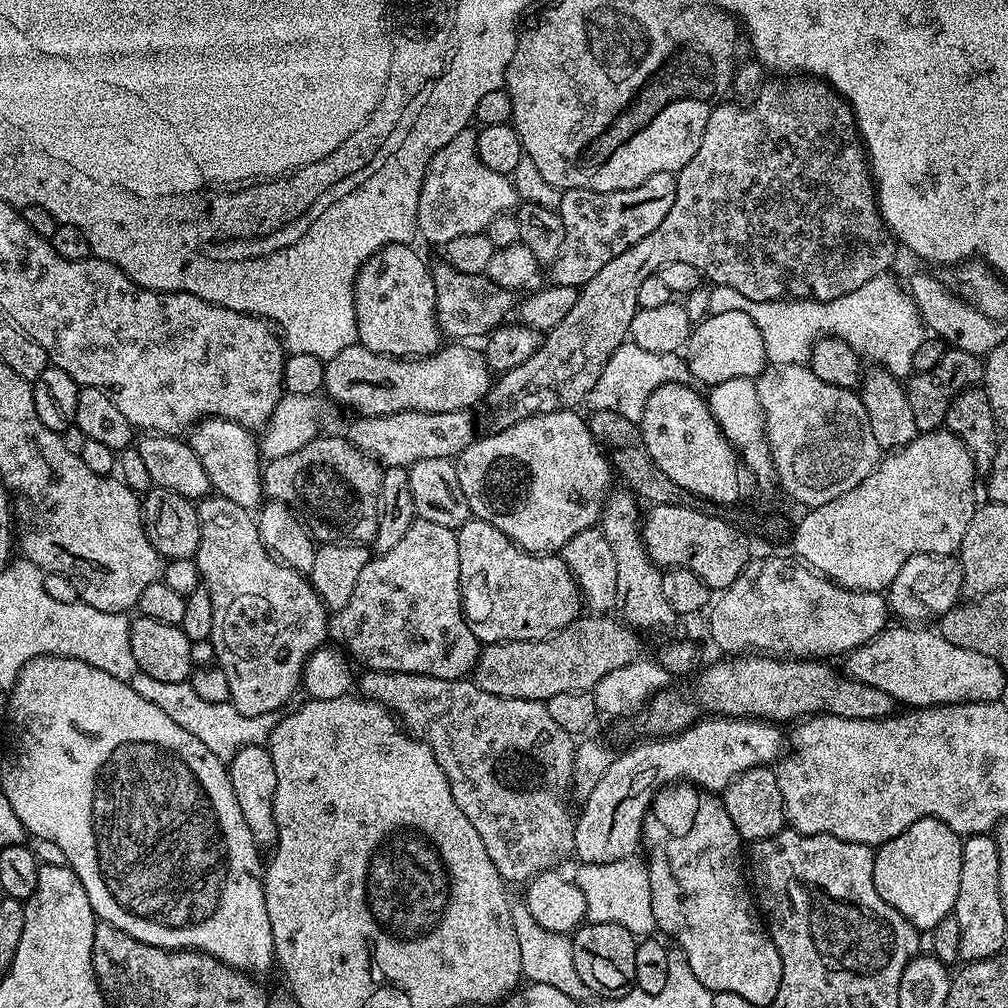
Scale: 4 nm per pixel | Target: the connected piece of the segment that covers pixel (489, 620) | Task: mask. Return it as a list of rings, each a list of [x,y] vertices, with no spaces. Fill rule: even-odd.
[[[468,520],[455,529],[455,534],[458,542],[460,600],[464,604],[464,616],[470,630],[480,639],[481,645],[500,644],[503,640],[546,640],[567,624],[573,624],[581,615],[580,587],[559,555],[526,552],[510,537],[502,534],[502,530],[490,526],[490,522],[485,520]]]

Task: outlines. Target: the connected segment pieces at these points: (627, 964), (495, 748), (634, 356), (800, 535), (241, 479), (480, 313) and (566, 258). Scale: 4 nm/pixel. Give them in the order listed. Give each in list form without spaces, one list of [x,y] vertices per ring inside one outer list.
[[[585,922],[571,933],[570,939],[574,954],[574,970],[578,970],[578,978],[582,978],[589,993],[596,995],[597,992],[600,996],[619,998],[633,991],[636,983],[634,954],[638,940],[630,930],[626,930],[626,926],[610,922]]]
[[[371,670],[363,673],[365,676],[358,680],[358,692],[366,700],[373,700],[382,706],[389,708],[393,716],[397,717],[407,731],[416,739],[421,740],[438,758],[438,766],[442,766],[442,774],[450,782],[450,794],[454,794],[454,802],[458,802],[458,810],[470,818],[474,830],[478,830],[478,838],[482,838],[482,846],[486,846],[486,854],[490,854],[490,862],[494,862],[494,870],[509,885],[527,885],[535,876],[542,872],[559,869],[559,864],[564,864],[573,859],[575,853],[574,832],[576,830],[576,816],[574,808],[568,805],[572,796],[572,775],[574,774],[574,762],[576,761],[577,741],[554,718],[550,718],[550,710],[547,703],[539,700],[523,700],[522,698],[502,698],[498,694],[486,694],[471,679],[447,680],[446,678],[434,678],[422,674],[410,674],[409,672],[374,672]]]
[[[627,340],[614,350],[609,362],[606,362],[606,366],[603,367],[602,374],[599,375],[598,382],[594,384],[586,402],[592,410],[616,412],[616,414],[624,416],[626,420],[639,423],[650,394],[658,386],[664,384],[691,385],[692,383],[692,371],[689,369],[687,359],[681,353],[655,353]]]
[[[947,430],[919,433],[906,447],[889,451],[854,490],[834,498],[834,502],[808,508],[796,524],[792,548],[809,568],[851,592],[883,593],[894,582],[906,558],[914,554],[950,556],[959,553],[970,518],[974,518],[978,507],[976,479],[978,473],[970,450],[966,450],[956,435]]]
[[[210,416],[191,429],[190,443],[206,470],[206,478],[210,478],[215,495],[230,498],[230,502],[238,502],[238,506],[249,510],[261,507],[265,499],[262,457],[257,437],[249,429],[238,422]]]
[[[440,262],[432,268],[432,277],[434,278],[434,290],[436,291],[436,321],[440,323],[440,331],[448,338],[468,338],[464,336],[487,337],[493,328],[499,328],[505,323],[508,311],[513,311],[514,300],[512,304],[513,293],[507,288],[499,288],[493,280],[489,280],[487,275],[466,274],[454,270],[447,262]]]
[[[671,172],[654,174],[654,178],[646,178],[642,186],[630,190],[595,192],[581,188],[567,189],[561,195],[558,213],[562,222],[568,220],[565,236],[572,236],[572,240],[567,240],[568,244],[562,242],[560,256],[550,268],[551,283],[579,289],[590,282],[590,278],[594,278],[594,274],[610,262],[610,258],[618,258],[618,254],[630,250],[634,242],[646,238],[650,230],[658,230],[658,226],[662,226],[662,218],[670,214],[675,197],[676,177]]]

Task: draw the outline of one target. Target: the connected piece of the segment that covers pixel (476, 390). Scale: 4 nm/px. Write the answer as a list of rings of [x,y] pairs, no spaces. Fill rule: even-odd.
[[[359,342],[351,344],[325,363],[323,391],[337,405],[353,408],[356,416],[475,409],[475,404],[479,400],[481,403],[491,390],[494,373],[479,347],[467,348],[464,342],[449,344],[452,344],[449,348],[441,346],[433,356],[419,358],[387,356],[363,348]]]

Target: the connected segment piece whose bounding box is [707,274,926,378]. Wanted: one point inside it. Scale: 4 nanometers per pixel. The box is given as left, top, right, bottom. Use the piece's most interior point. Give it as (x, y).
(880, 321)

